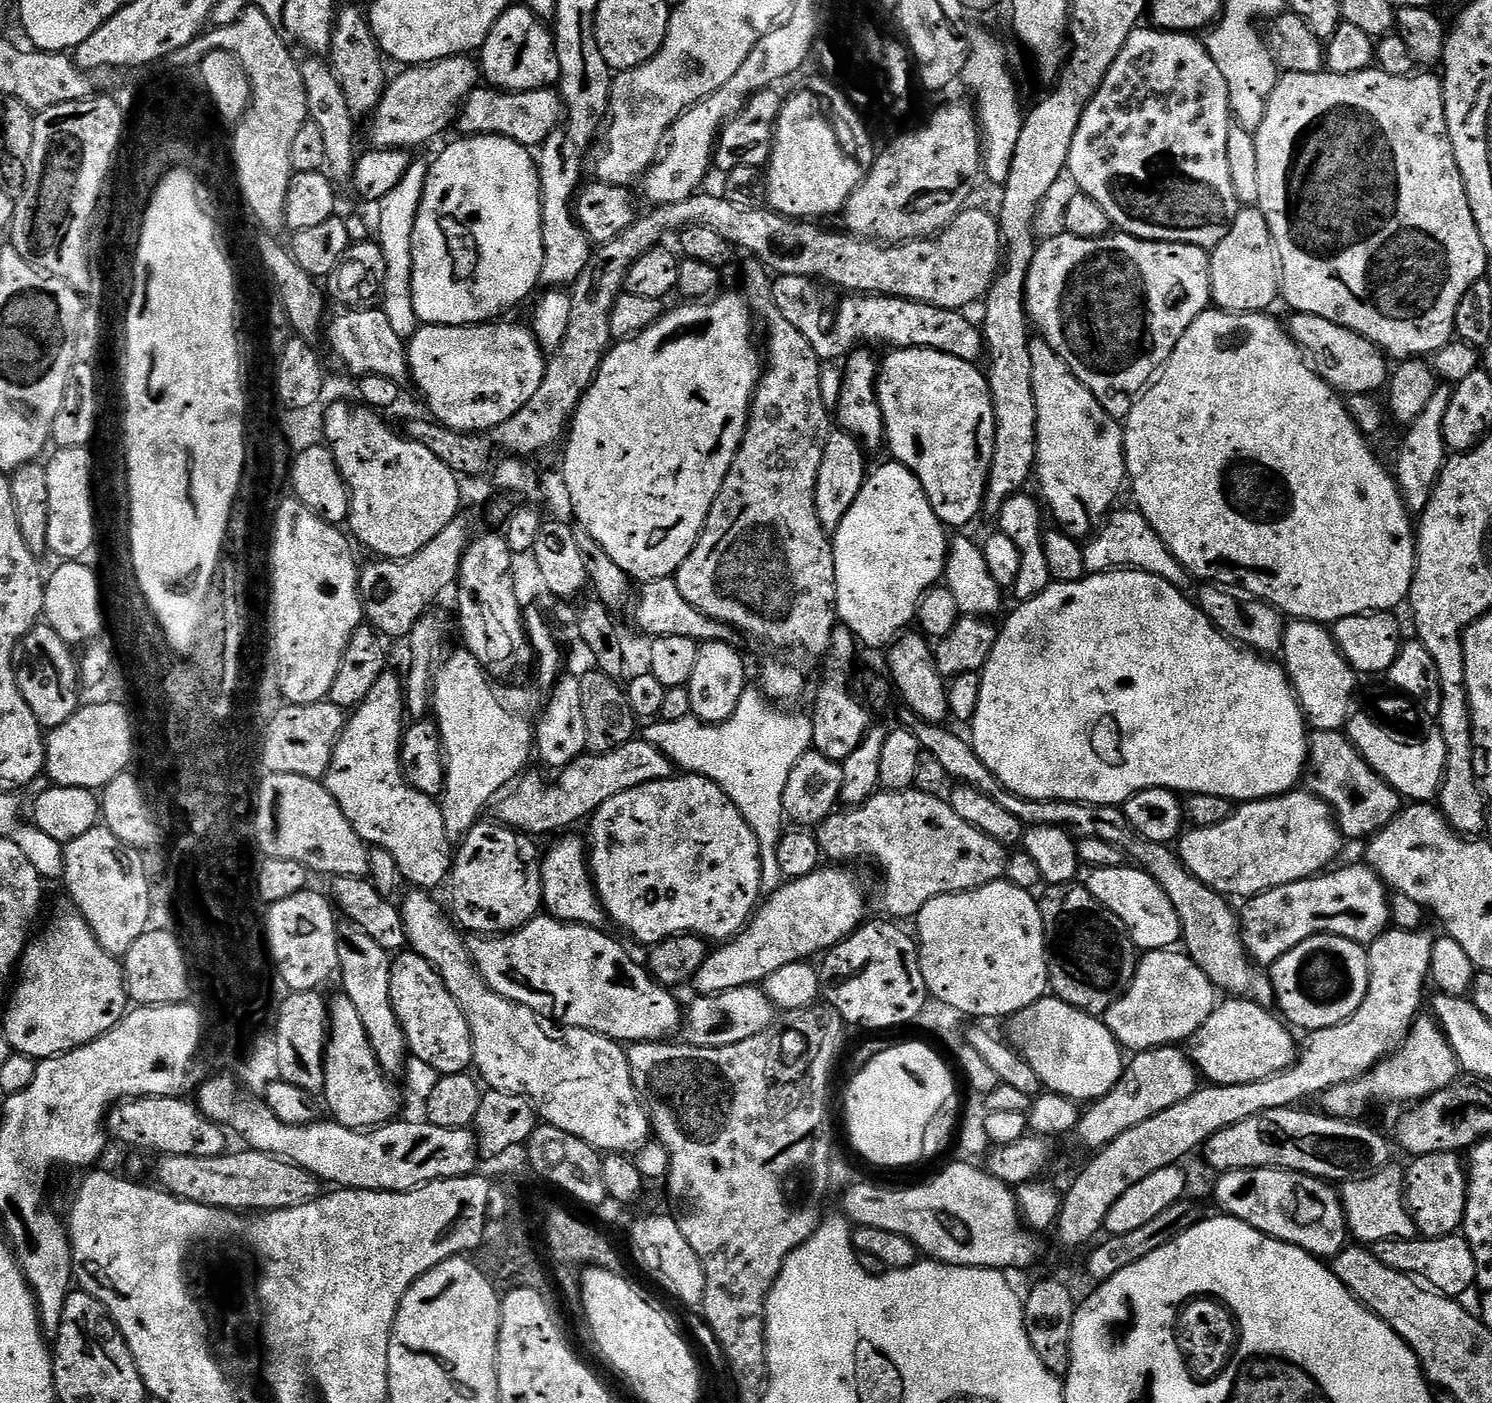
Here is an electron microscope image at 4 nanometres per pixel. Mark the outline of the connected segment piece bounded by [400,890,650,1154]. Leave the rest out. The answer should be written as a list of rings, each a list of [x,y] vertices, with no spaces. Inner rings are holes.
[[[431,891],[409,893],[400,908],[408,944],[411,951],[434,965],[458,1006],[462,1006],[472,1030],[472,1062],[479,1079],[491,1091],[528,1097],[539,1105],[538,1116],[545,1125],[566,1130],[566,1134],[582,1138],[601,1153],[632,1154],[649,1143],[650,1113],[636,1090],[627,1051],[609,1036],[585,1028],[564,1028],[564,1040],[551,1036],[549,1025],[538,1013],[502,998],[485,982],[445,905],[443,908]]]

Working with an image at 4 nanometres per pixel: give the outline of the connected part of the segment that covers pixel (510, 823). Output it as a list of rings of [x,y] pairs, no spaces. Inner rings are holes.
[[[637,738],[618,746],[613,752],[579,756],[557,775],[560,777],[556,784],[547,784],[538,773],[531,772],[521,775],[511,791],[495,805],[495,819],[506,828],[541,838],[547,832],[568,828],[579,820],[587,821],[593,812],[600,809],[602,802],[610,802],[610,798],[614,798],[614,794],[622,794],[622,790],[634,790],[634,786],[642,786],[646,782],[672,779],[674,765],[661,748]]]

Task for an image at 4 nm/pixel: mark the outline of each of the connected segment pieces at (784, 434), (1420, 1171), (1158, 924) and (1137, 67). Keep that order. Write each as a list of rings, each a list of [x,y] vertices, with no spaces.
[[[748,258],[744,264],[744,288],[742,295],[748,302],[752,310],[753,317],[764,319],[764,328],[768,331],[768,352],[766,348],[766,363],[762,368],[760,377],[760,387],[756,389],[755,396],[752,397],[752,412],[748,416],[746,434],[740,443],[738,454],[734,462],[728,468],[726,482],[722,482],[722,490],[710,510],[707,522],[704,523],[704,532],[700,535],[700,541],[694,546],[694,550],[682,562],[680,569],[676,571],[674,577],[678,590],[682,590],[682,598],[690,602],[702,614],[706,614],[715,620],[726,622],[731,628],[737,628],[745,637],[753,636],[756,640],[761,640],[768,648],[780,652],[773,660],[768,660],[764,664],[764,684],[762,691],[769,700],[773,702],[784,702],[780,700],[796,700],[804,692],[804,687],[808,684],[808,676],[804,673],[804,668],[800,665],[800,655],[805,652],[808,656],[823,657],[832,644],[832,632],[838,627],[838,617],[836,614],[836,579],[834,578],[834,550],[829,533],[824,531],[822,522],[818,518],[816,509],[816,487],[818,486],[818,470],[822,470],[822,454],[826,454],[826,438],[834,430],[833,421],[830,419],[830,408],[824,405],[824,388],[820,385],[820,367],[822,361],[818,354],[814,352],[814,347],[806,340],[801,330],[795,329],[793,325],[786,322],[778,306],[775,305],[772,297],[773,277],[770,270],[761,260]]]
[[[1443,1152],[1415,1157],[1411,1161],[1412,1165],[1407,1165],[1404,1174],[1404,1203],[1408,1205],[1408,1213],[1414,1218],[1417,1233],[1425,1240],[1455,1236],[1461,1231],[1468,1201],[1468,1169],[1465,1161],[1460,1159],[1457,1153]]]
[[[1121,866],[1119,868],[1090,868],[1082,872],[1082,883],[1106,910],[1115,914],[1132,935],[1137,949],[1144,952],[1172,950],[1181,943],[1180,919],[1162,886],[1150,878],[1139,866]]]
[[[1136,27],[1126,38],[1126,46],[1122,46],[1122,54],[1114,58],[1114,66],[1106,74],[1098,94],[1086,106],[1082,114],[1082,122],[1078,122],[1078,134],[1074,134],[1074,142],[1070,142],[1070,158],[1066,169],[1067,175],[1079,191],[1084,192],[1098,206],[1102,206],[1105,214],[1112,219],[1113,225],[1121,233],[1137,236],[1143,240],[1161,240],[1171,244],[1193,244],[1205,250],[1215,248],[1222,238],[1226,238],[1228,228],[1242,207],[1234,194],[1234,181],[1230,179],[1230,161],[1226,158],[1226,134],[1230,123],[1228,91],[1226,78],[1222,78],[1218,66],[1214,66],[1214,58],[1210,58],[1207,47],[1196,41],[1195,35],[1186,32],[1166,32],[1155,27]]]

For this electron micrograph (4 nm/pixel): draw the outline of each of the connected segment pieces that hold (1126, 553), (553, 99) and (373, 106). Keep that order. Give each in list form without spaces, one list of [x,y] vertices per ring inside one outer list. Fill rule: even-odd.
[[[1115,509],[1101,525],[1096,537],[1093,537],[1084,547],[1084,561],[1088,572],[1108,572],[1117,570],[1133,570],[1154,574],[1164,581],[1170,582],[1176,589],[1188,592],[1194,578],[1161,540],[1161,536],[1149,524],[1138,510]]]
[[[477,86],[463,102],[458,113],[461,133],[474,136],[505,136],[529,150],[539,149],[560,125],[564,102],[555,87],[533,92],[502,92],[491,86]]]
[[[341,7],[336,14],[336,28],[332,32],[330,49],[332,73],[346,94],[346,106],[350,106],[352,115],[357,118],[371,117],[383,100],[384,92],[390,83],[390,73],[384,69],[386,57],[380,50],[376,35],[372,32],[369,17],[356,8]]]

